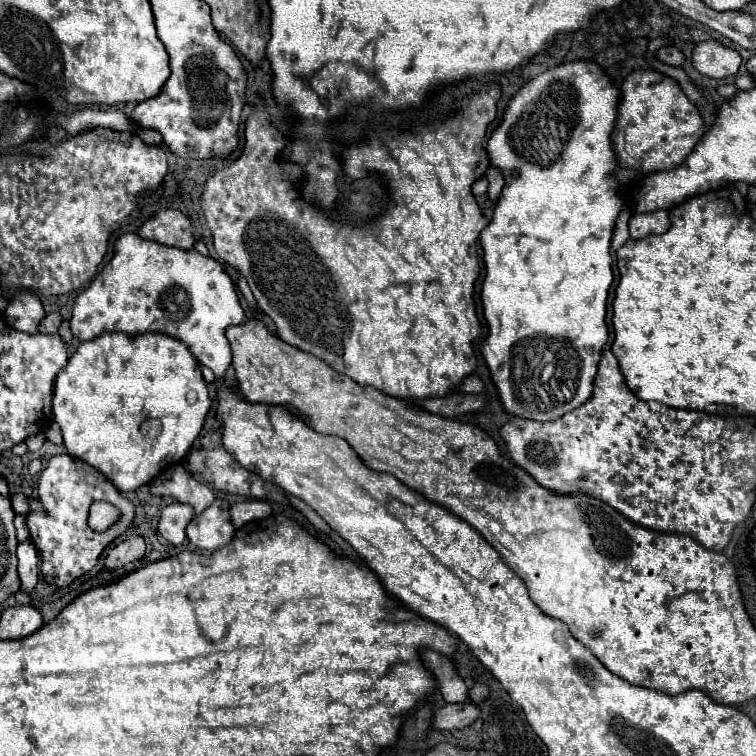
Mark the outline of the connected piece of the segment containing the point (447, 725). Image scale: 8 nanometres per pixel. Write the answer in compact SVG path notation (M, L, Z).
M474 702L446 704L434 712L432 726L436 730L456 730L474 724L480 716L480 708Z

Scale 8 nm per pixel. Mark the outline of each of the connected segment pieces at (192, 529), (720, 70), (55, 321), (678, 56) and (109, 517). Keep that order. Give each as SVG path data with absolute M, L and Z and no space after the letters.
M216 498L206 512L194 516L186 528L188 540L202 550L218 550L226 546L234 536L234 524L230 520L230 504Z
M702 42L694 48L694 68L710 78L728 78L736 76L742 58L736 50L726 48L718 42Z
M50 312L44 316L44 320L40 322L40 332L58 332L58 326L62 322L62 316L58 312Z
M662 46L656 52L656 56L660 62L670 64L670 66L682 66L682 62L684 62L684 54L676 46Z
M96 502L92 508L90 508L90 518L88 518L88 524L94 528L94 530L106 530L110 526L110 522L114 522L118 518L118 510L106 502Z

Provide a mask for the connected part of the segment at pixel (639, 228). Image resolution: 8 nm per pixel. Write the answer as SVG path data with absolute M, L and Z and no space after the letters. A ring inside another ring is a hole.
M668 210L658 212L644 212L644 214L632 214L630 222L630 236L632 238L646 238L650 234L662 234L668 230Z

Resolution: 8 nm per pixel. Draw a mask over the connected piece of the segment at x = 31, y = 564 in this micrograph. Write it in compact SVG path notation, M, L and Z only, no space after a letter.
M24 540L18 544L18 572L24 592L32 592L38 578L38 552L32 540Z

